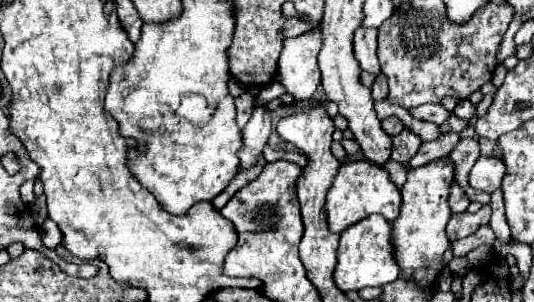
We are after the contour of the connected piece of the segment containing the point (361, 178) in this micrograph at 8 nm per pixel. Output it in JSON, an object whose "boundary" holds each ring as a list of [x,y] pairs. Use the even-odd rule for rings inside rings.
{"boundary":[[[352,161],[342,163],[332,187],[326,193],[326,221],[332,233],[342,233],[350,225],[366,219],[372,213],[384,215],[388,221],[394,221],[400,215],[400,191],[390,181],[388,173],[382,167],[372,165],[370,161]]]}

